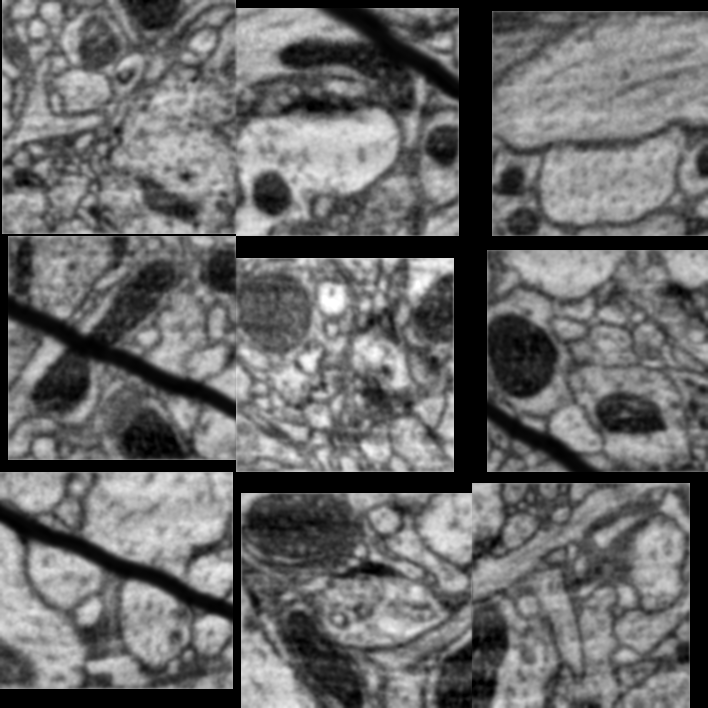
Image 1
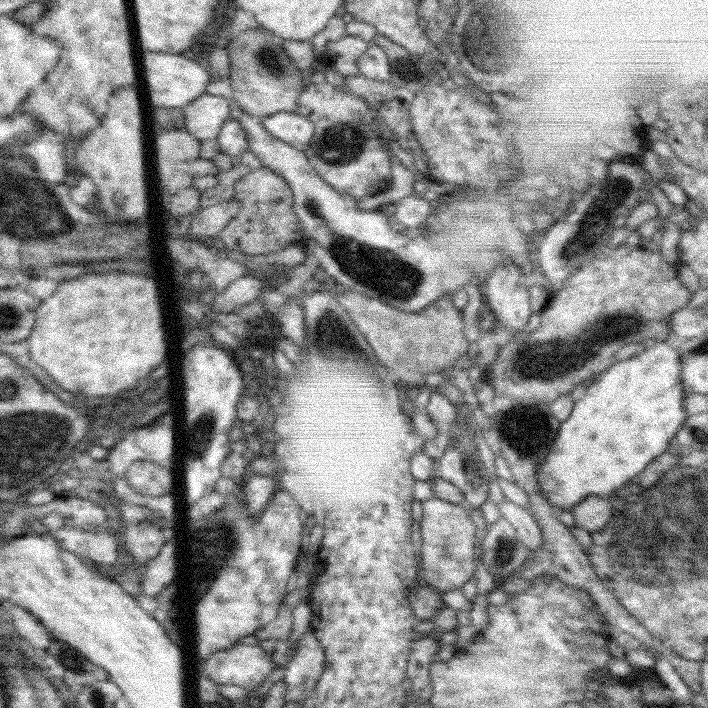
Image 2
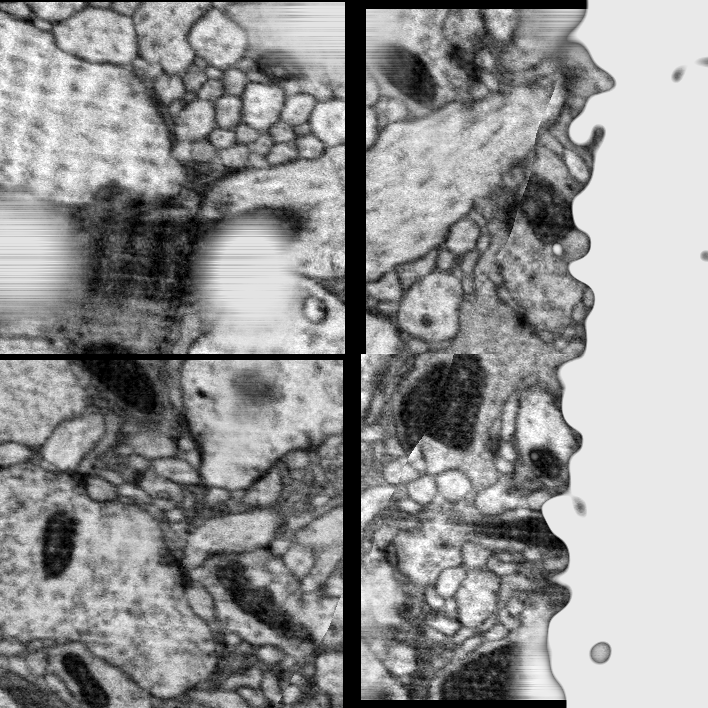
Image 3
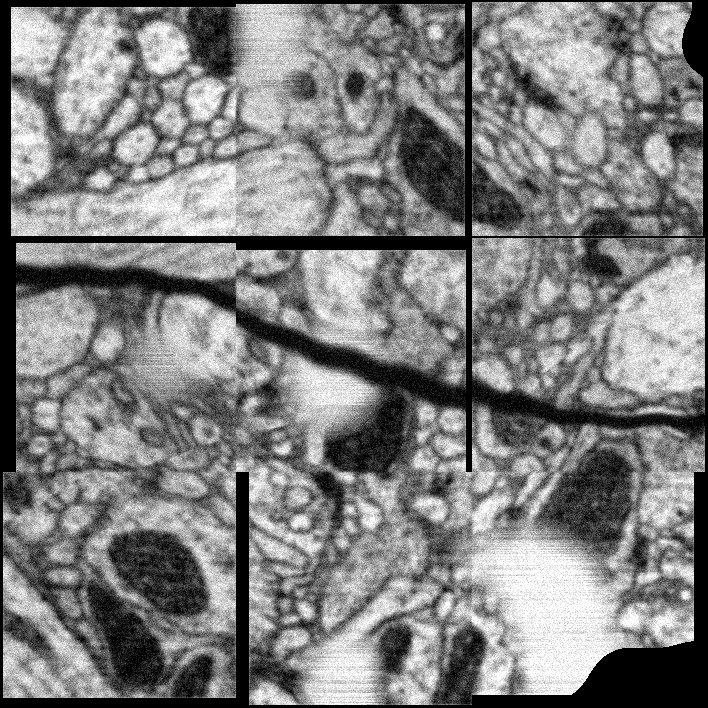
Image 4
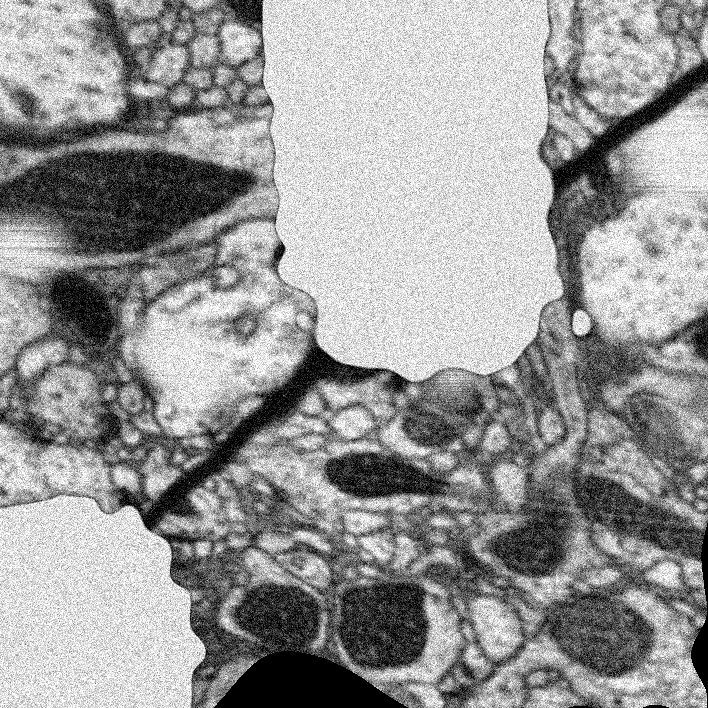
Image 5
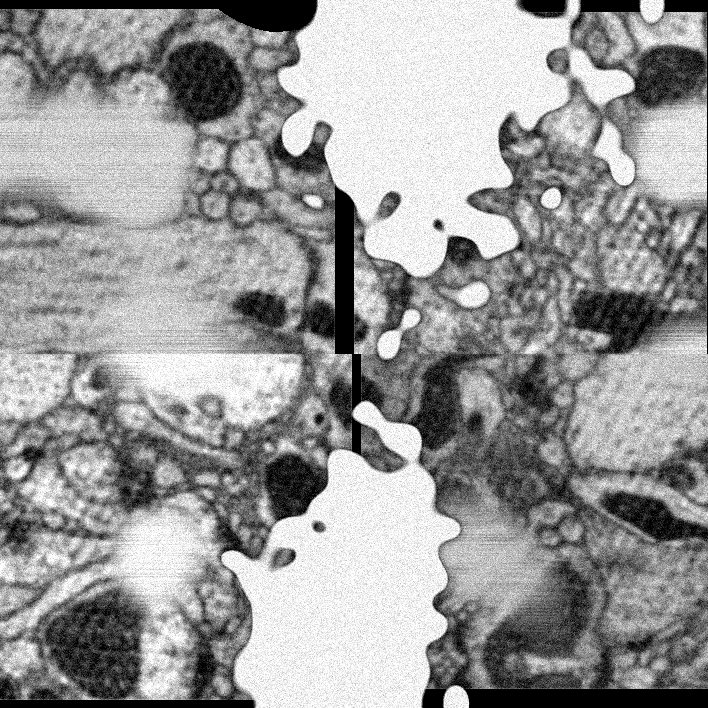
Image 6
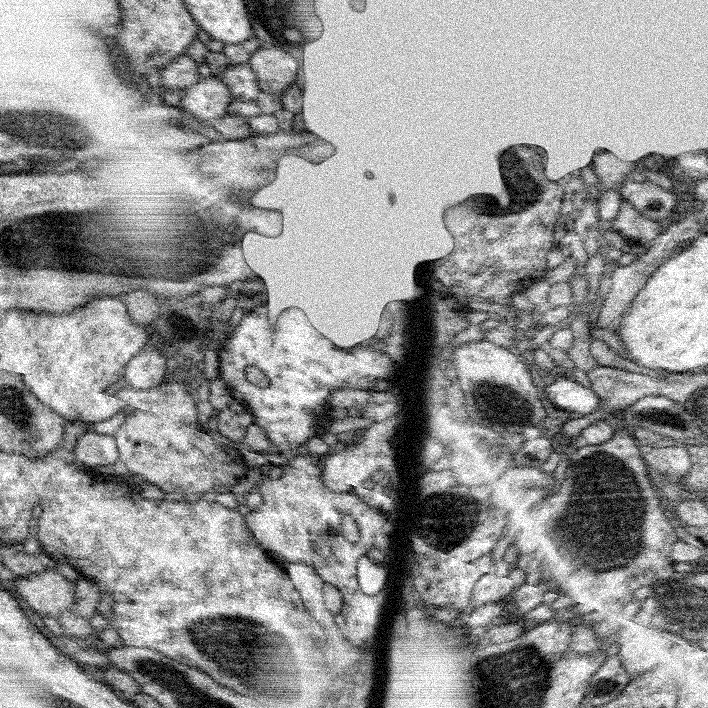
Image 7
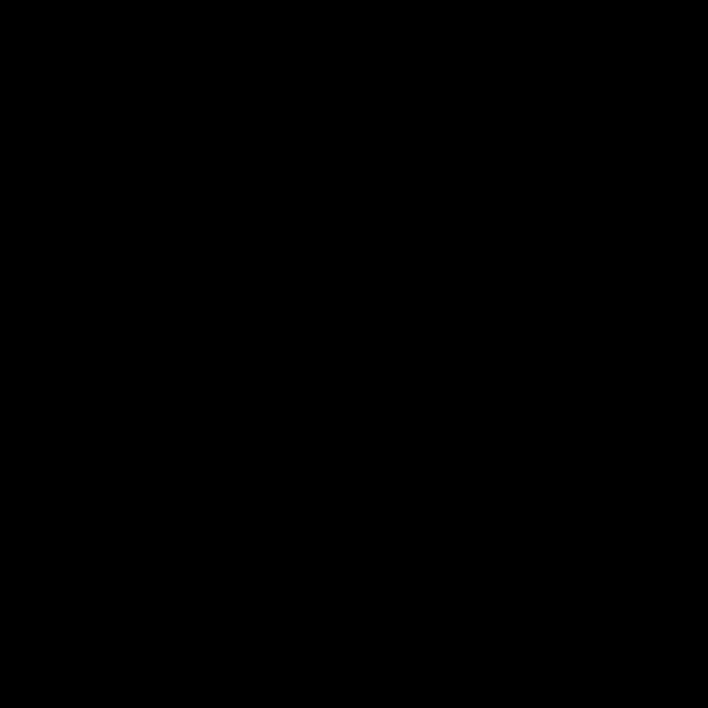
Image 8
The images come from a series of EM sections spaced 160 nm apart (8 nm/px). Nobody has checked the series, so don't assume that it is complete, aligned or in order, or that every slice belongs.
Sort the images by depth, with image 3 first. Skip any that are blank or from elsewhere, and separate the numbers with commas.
3, 5, 7, 4, 6, 1, 2

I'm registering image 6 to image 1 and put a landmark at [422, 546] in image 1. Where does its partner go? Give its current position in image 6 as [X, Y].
[60, 492]

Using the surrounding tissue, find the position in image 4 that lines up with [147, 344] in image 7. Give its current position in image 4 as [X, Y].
[95, 328]

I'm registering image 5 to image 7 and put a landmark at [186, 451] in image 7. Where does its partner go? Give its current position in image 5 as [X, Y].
[75, 410]

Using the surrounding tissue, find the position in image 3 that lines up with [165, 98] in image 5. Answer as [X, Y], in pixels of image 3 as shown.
[187, 162]

